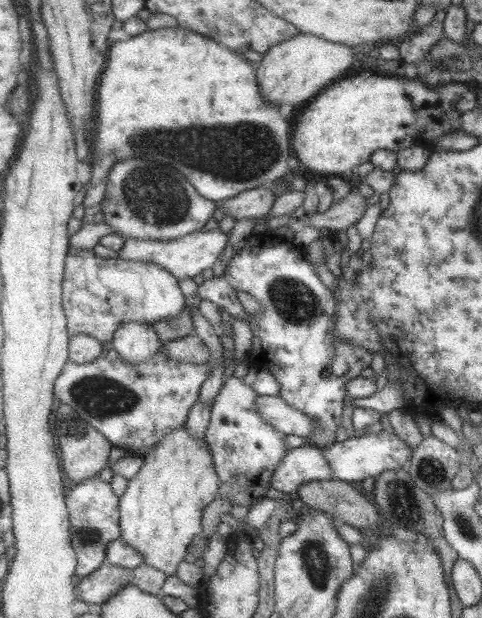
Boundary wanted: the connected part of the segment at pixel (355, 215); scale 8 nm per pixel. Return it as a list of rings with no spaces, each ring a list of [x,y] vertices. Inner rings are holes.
[[[361,194],[348,195],[339,203],[331,203],[329,209],[324,213],[301,215],[297,219],[297,225],[302,228],[304,226],[314,227],[315,229],[329,228],[335,231],[347,229],[349,225],[354,225],[365,213],[367,208],[365,197]]]

